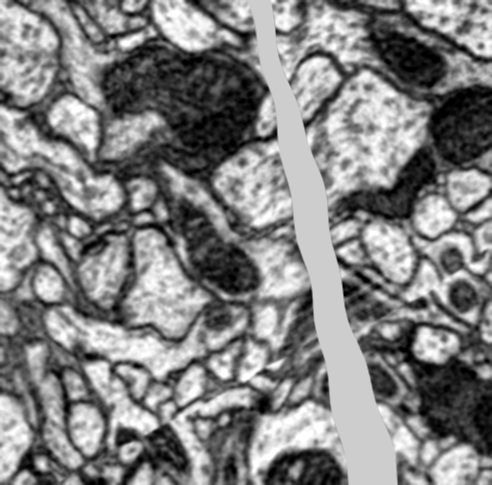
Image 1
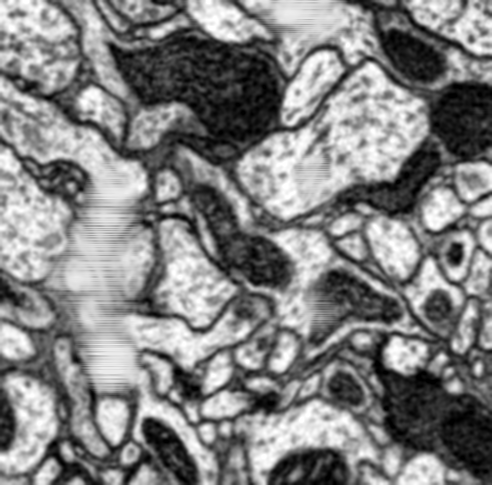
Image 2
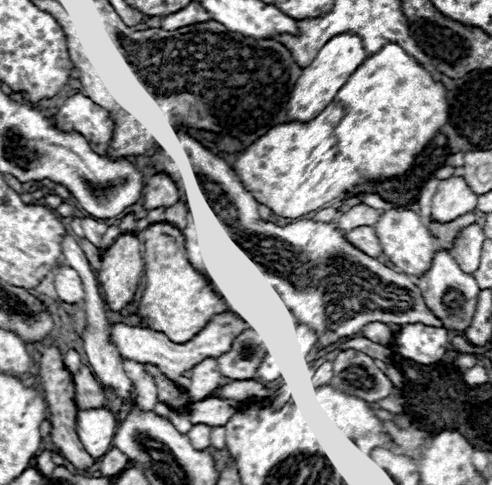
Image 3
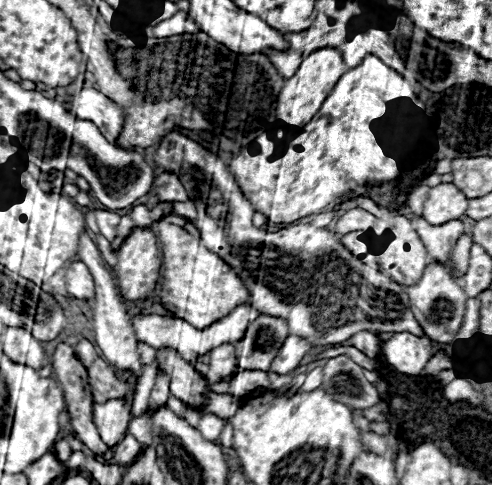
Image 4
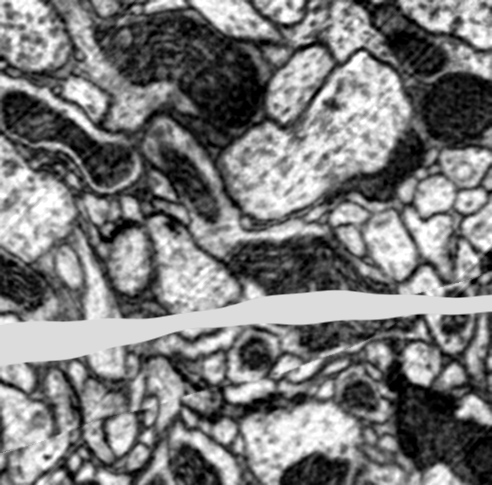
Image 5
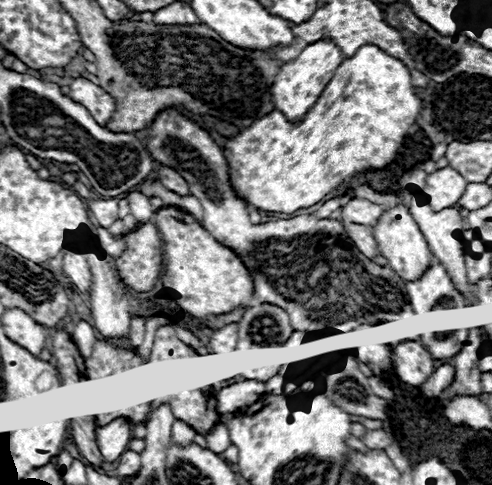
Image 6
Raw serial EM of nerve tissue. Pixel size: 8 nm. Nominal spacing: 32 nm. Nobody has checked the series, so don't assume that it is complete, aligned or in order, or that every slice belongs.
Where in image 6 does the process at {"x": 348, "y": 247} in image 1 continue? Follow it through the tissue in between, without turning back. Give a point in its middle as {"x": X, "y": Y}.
{"x": 364, "y": 238}

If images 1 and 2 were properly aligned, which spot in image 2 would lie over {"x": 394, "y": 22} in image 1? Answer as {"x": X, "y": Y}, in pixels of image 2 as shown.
{"x": 391, "y": 18}

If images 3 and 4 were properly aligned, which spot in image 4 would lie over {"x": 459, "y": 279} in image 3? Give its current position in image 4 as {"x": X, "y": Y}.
{"x": 447, "y": 287}

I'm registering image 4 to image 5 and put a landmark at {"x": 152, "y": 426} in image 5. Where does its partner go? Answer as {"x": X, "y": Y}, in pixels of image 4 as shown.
{"x": 141, "y": 418}

